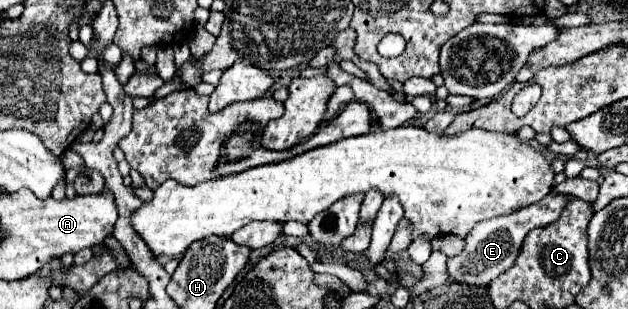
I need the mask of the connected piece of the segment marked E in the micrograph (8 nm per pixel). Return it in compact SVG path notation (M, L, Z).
M549 193L549 197L529 205L529 209L521 209L509 217L495 217L489 221L481 221L481 225L475 225L469 237L465 237L465 249L461 255L449 259L447 269L449 275L455 281L465 281L469 285L489 285L495 277L505 273L509 267L513 267L513 261L517 259L521 245L531 229L551 225L553 221L559 219L561 211L567 207L569 201L573 201L573 195L563 195L563 193Z

